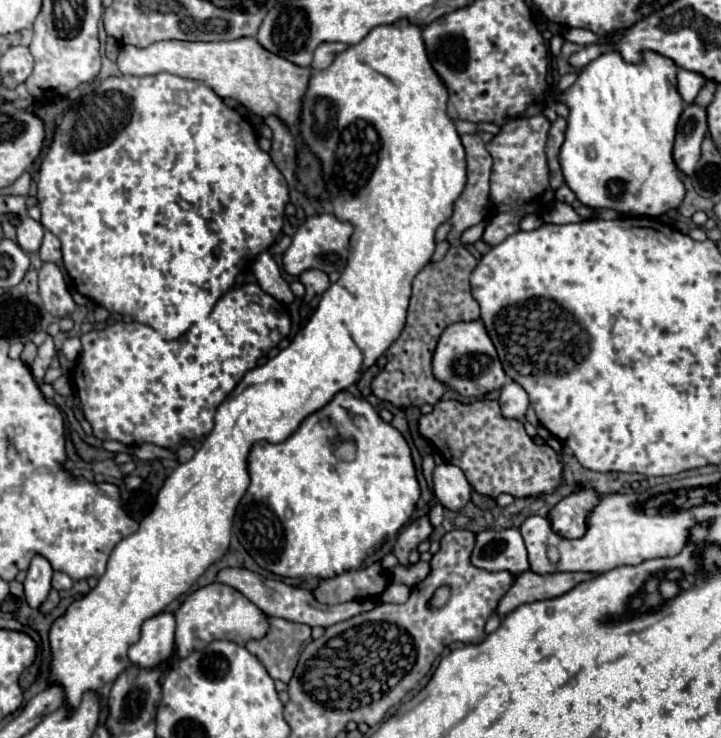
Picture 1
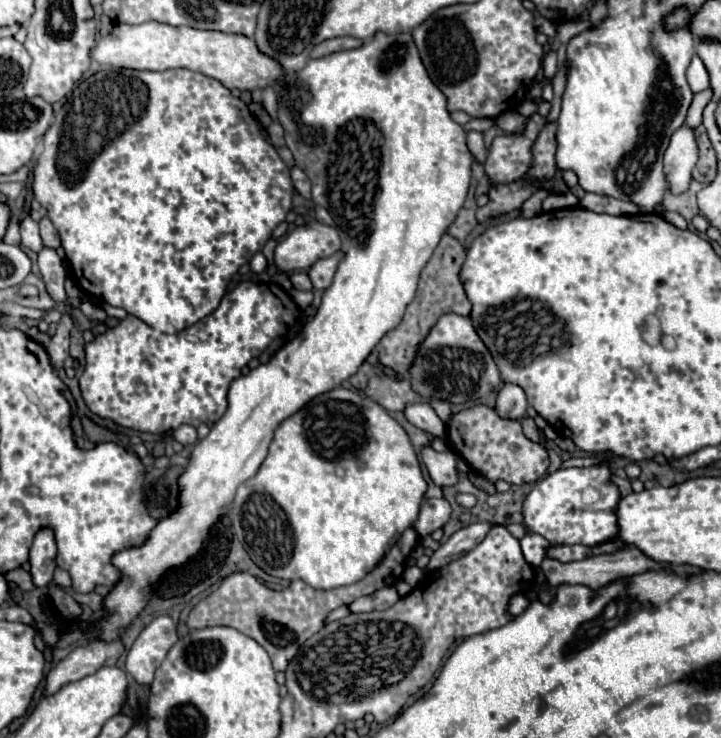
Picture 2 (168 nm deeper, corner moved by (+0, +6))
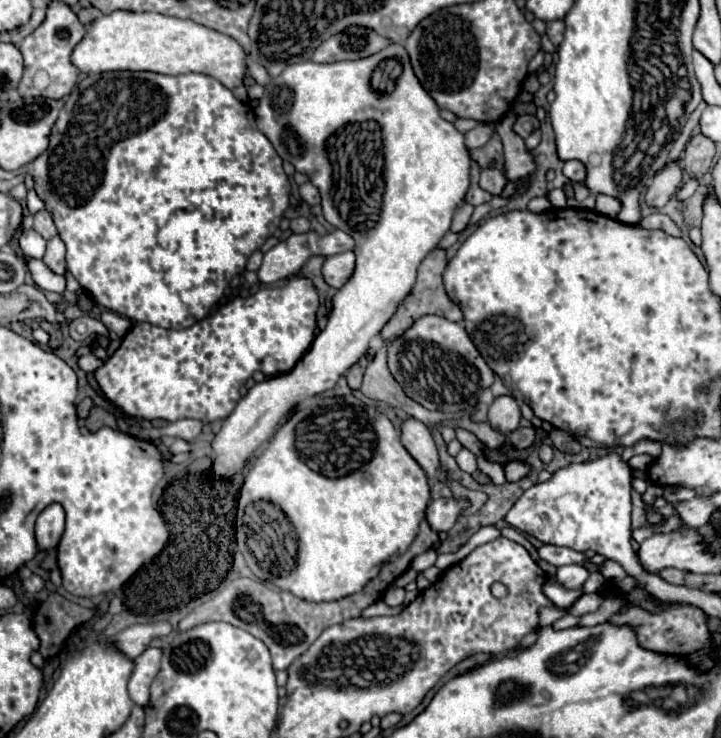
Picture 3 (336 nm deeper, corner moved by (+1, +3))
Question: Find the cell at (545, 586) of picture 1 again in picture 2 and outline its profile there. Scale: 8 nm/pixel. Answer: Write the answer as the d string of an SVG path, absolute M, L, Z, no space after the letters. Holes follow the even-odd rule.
M626 548L626 550L618 550L614 554L600 554L600 556L594 556L594 558L586 558L586 560L580 560L580 562L568 562L568 564L562 564L558 560L543 560L540 568L548 576L550 584L556 586L556 588L564 586L564 584L584 584L592 590L598 590L598 588L602 588L604 584L608 584L616 578L624 578L624 576L646 572L650 568L664 568L664 566L666 564L658 564L658 562L646 558L640 550Z

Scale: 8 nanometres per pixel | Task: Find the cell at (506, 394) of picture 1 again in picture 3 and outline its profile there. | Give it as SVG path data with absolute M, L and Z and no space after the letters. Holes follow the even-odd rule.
M503 395L503 397L497 397L491 407L489 407L489 425L501 433L511 433L519 427L519 421L521 421L521 411L515 403L513 397L509 395Z

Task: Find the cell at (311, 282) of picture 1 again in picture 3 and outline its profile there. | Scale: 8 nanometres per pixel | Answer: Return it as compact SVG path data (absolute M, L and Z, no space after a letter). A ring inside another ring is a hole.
M353 251L331 255L323 265L323 277L335 289L343 287L351 279L353 271L355 271L355 253Z

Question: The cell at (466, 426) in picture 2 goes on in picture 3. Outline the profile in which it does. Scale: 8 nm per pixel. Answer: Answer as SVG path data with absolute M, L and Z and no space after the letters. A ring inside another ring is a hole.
M513 461L513 463L507 463L505 465L505 477L507 477L507 481L519 481L529 471L531 471L529 465L527 463L521 463L521 461Z

